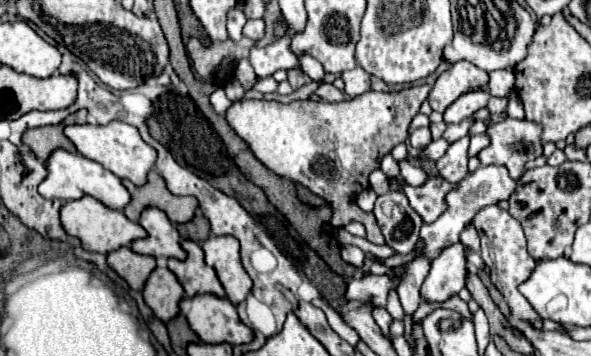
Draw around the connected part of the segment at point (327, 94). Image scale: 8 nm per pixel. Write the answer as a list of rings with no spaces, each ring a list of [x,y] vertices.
[[[320,82],[316,94],[318,94],[322,100],[326,100],[326,102],[340,102],[340,100],[346,100],[346,96],[344,96],[338,88],[334,88],[332,84],[328,84],[328,82]]]

